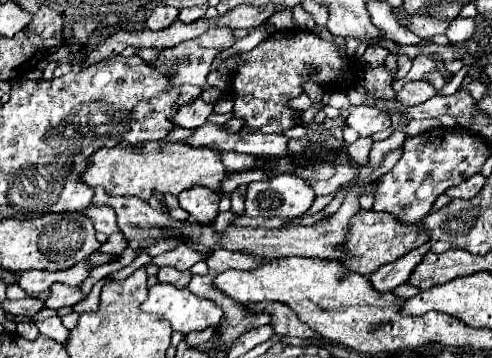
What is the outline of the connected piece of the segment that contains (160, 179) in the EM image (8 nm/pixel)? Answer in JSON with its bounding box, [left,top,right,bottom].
[83,141,231,201]

